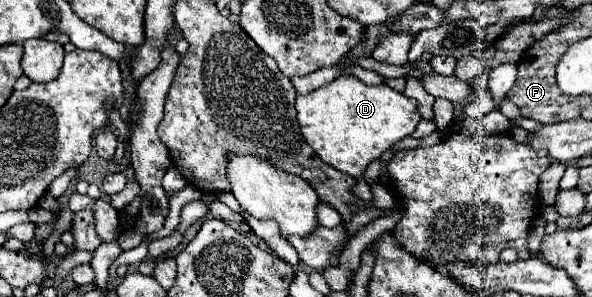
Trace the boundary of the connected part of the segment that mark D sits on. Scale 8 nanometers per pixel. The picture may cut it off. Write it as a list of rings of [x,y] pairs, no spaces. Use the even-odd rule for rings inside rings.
[[[339,76],[307,96],[297,96],[297,120],[305,142],[315,150],[315,154],[335,170],[357,178],[353,193],[370,202],[372,191],[363,179],[365,168],[393,144],[409,136],[419,124],[421,114],[413,100],[387,84],[367,86],[357,78]]]

